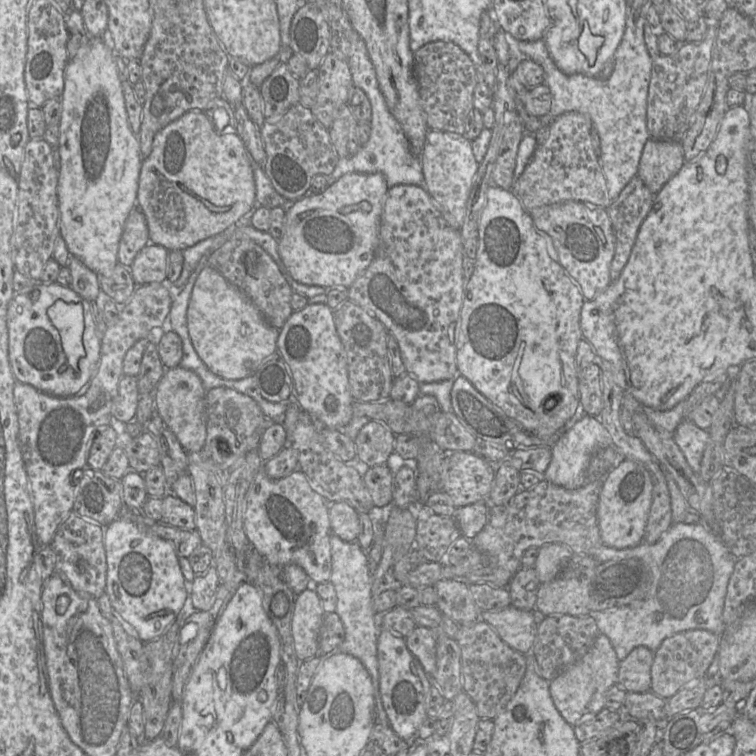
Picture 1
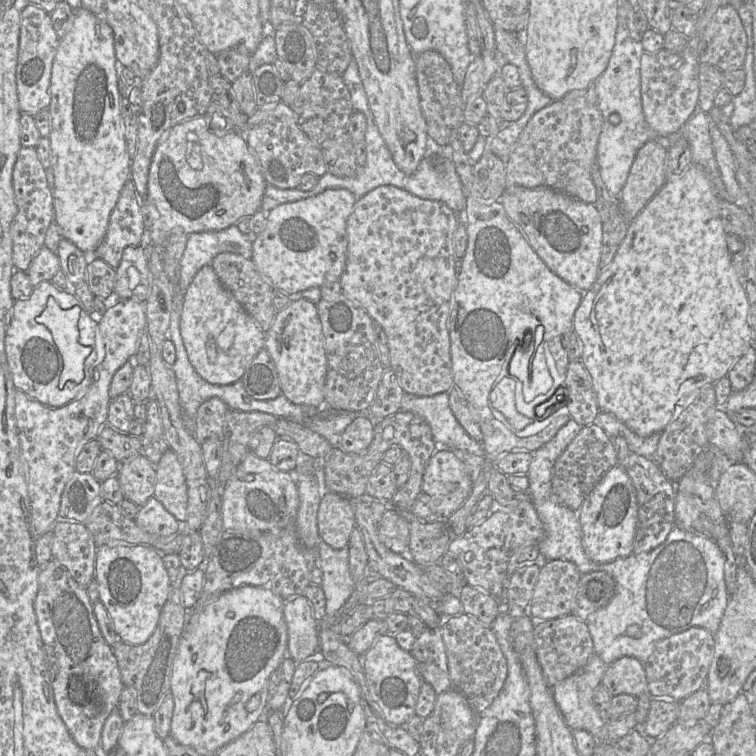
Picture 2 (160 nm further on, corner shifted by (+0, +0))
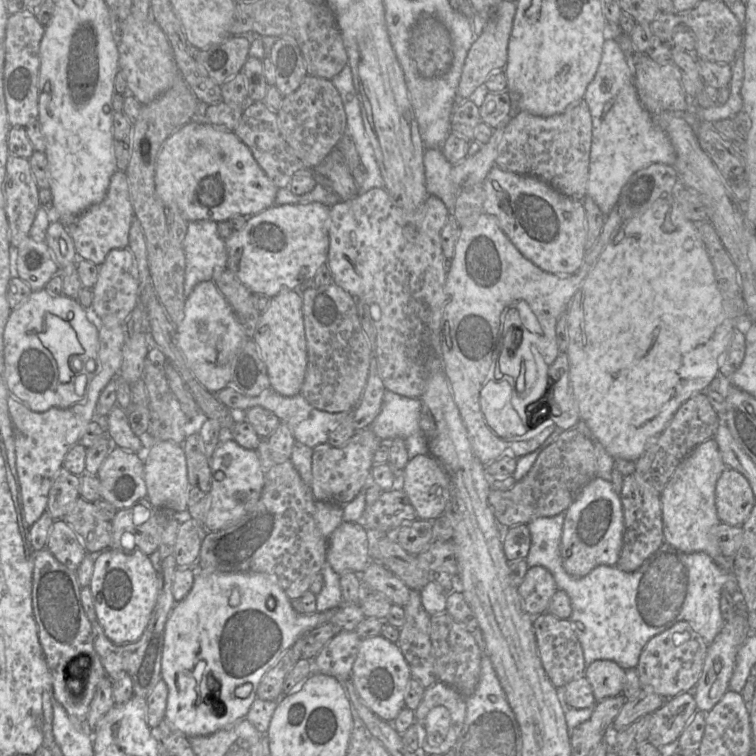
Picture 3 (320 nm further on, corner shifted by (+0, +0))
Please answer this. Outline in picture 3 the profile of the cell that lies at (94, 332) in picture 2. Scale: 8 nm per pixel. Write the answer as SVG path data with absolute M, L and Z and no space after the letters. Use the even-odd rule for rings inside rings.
M45 288L32 291L27 300L12 309L4 329L5 383L9 395L36 412L45 412L52 407L68 408L82 401L87 394L86 382L89 384L99 372L98 334L97 326L88 319L86 309L77 299L64 294L51 294ZM69 312L73 313L70 324L84 352L81 355L72 355L72 359L79 359L82 365L74 370L75 375L70 382L62 383L59 381L59 369L53 354L42 344L37 334L44 330L47 313L68 320Z

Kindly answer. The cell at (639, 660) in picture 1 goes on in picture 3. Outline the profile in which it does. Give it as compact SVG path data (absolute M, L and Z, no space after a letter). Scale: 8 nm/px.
M596 660L585 668L596 702L622 694L625 669L612 660Z

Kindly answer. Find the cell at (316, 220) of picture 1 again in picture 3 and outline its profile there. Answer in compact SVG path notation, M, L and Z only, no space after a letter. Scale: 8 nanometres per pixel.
M314 202L302 205L274 205L249 218L245 226L225 240L227 268L255 295L272 298L282 291L298 290L306 280L313 279L317 270L327 264L329 250L330 207Z

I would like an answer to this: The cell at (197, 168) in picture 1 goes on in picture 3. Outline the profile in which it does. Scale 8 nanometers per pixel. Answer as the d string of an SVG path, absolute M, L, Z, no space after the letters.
M204 103L199 104L199 112L191 121L173 132L163 143L161 149L158 152L156 164L155 164L155 188L159 199L162 201L166 208L178 208L182 216L188 221L200 221L209 220L218 222L227 222L230 218L236 215L254 216L272 206L275 205L275 198L278 191L278 187L267 177L265 172L256 162L250 149L236 136L232 131L215 128L213 125L207 122L205 117L205 109L209 105Z

